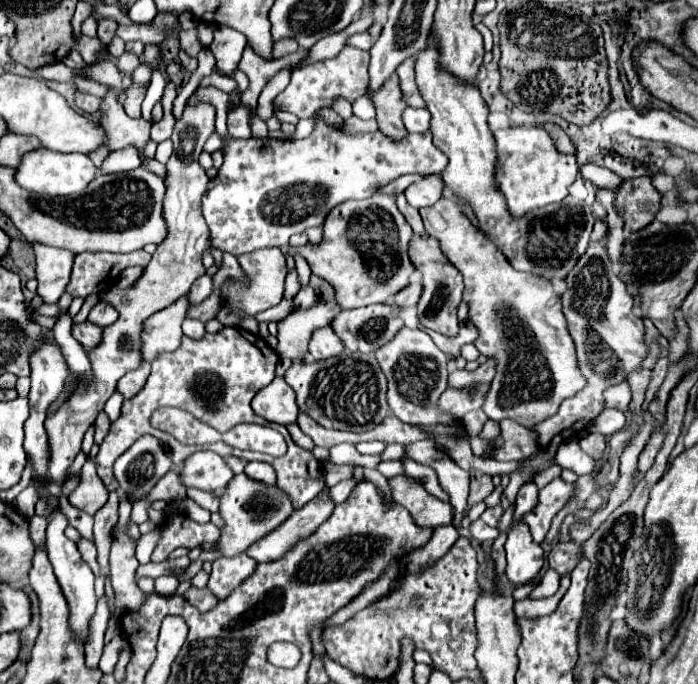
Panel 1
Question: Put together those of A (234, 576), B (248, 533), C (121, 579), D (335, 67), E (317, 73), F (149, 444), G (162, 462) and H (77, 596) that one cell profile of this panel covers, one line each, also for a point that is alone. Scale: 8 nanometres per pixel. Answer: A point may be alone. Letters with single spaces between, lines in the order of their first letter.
A
B
C
D E
F G
H

